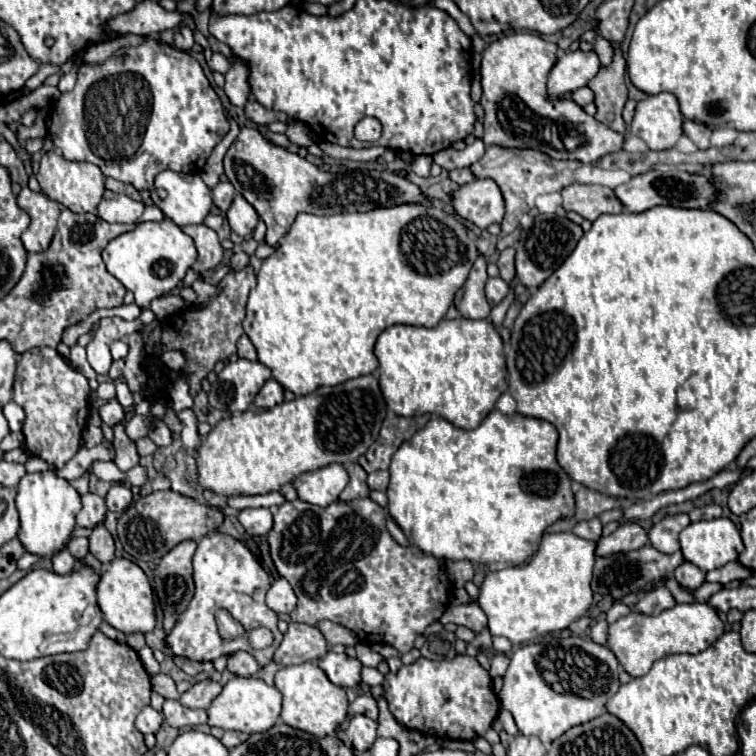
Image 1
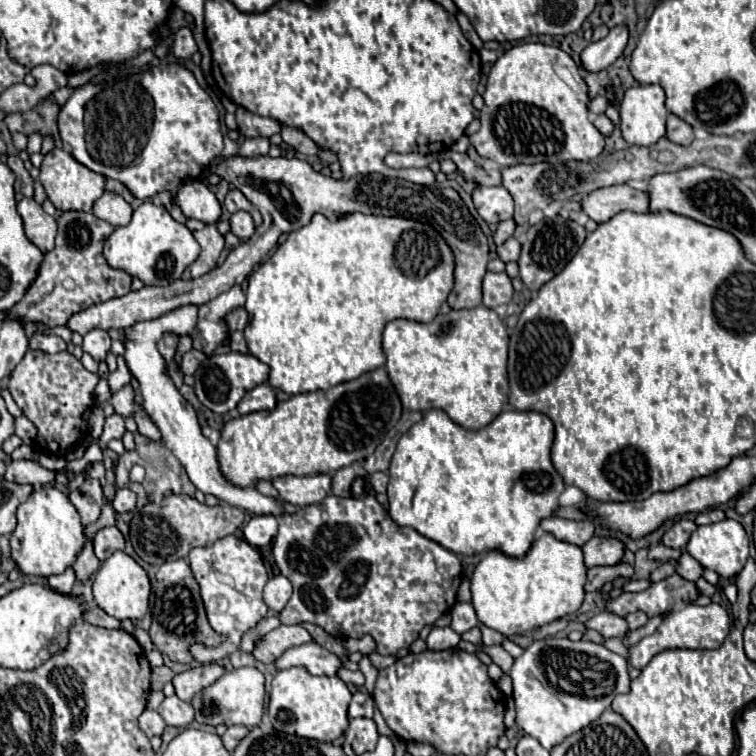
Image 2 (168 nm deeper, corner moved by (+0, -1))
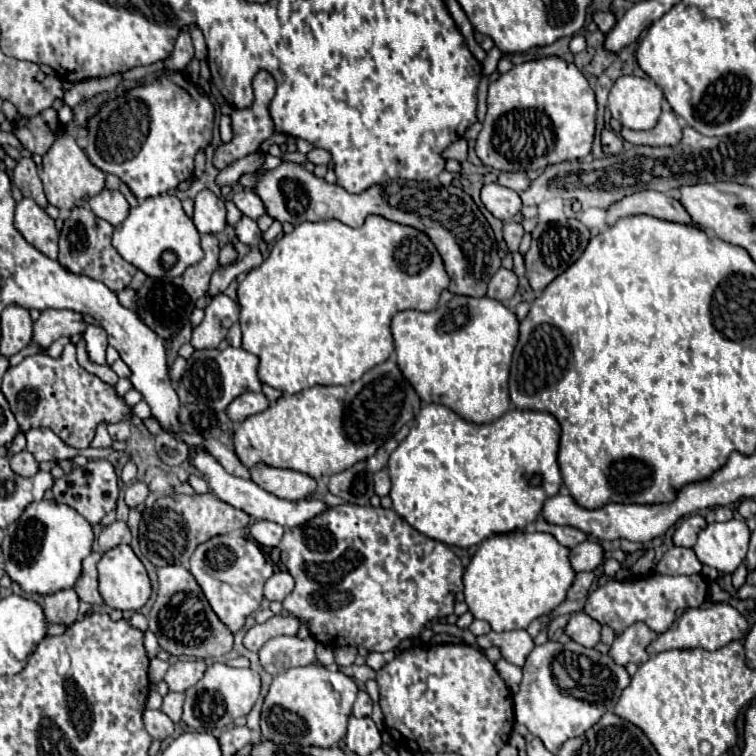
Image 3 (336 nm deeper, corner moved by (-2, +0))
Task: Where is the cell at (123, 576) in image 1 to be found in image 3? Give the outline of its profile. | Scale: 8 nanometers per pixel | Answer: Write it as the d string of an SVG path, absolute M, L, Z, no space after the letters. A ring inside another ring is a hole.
M122 544L122 546L116 546L112 550L108 550L102 560L98 562L98 576L100 576L100 596L104 600L106 606L110 608L118 608L118 610L140 610L150 594L152 594L152 588L150 588L150 578L146 574L146 568L142 566L142 562L138 560L138 556L132 552L130 546Z

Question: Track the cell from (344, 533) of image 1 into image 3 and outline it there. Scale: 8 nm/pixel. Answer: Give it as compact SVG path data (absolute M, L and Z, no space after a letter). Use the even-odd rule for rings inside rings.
M340 504L340 506L330 506L328 510L324 510L322 514L314 516L312 520L300 524L300 526L294 526L294 528L288 528L282 536L282 542L280 542L280 560L282 564L286 566L286 570L292 574L292 578L296 580L296 588L286 596L286 600L282 602L282 606L292 612L294 616L298 616L308 628L310 628L310 634L322 642L322 644L328 644L330 648L340 648L340 646L364 646L368 652L388 652L388 650L394 650L398 648L398 644L404 640L404 638L418 638L426 626L426 622L430 622L432 618L446 618L448 614L454 612L454 598L456 598L456 592L460 592L464 588L464 566L460 562L460 558L442 542L438 540L432 540L424 534L420 534L418 530L414 530L408 522L404 522L404 518L400 518L392 508L374 508L370 504L366 506L356 506L356 504Z

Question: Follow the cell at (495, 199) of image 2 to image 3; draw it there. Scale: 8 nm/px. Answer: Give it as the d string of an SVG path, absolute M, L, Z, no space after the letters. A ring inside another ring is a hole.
M500 184L482 186L480 198L482 198L482 204L486 206L486 210L498 220L510 220L522 208L520 196L514 190L508 190L508 188L500 186Z

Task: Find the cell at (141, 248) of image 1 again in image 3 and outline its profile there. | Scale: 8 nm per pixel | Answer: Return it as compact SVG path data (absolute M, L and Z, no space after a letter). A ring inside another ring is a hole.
M170 194L146 198L146 202L132 208L128 218L114 228L112 246L126 262L136 266L150 278L176 278L188 266L194 266L204 258L204 252L200 248L200 232L184 214L180 200Z

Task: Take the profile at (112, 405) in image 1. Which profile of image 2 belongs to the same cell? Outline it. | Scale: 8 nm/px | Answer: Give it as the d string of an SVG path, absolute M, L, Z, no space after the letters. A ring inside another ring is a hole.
M114 413L112 417L106 417L106 423L104 423L104 433L100 437L100 443L106 445L110 439L122 439L124 435L124 417Z

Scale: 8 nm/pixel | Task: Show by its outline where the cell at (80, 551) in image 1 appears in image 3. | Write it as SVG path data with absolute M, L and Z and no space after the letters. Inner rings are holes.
M92 552L88 558L84 558L82 574L74 584L78 598L92 604L92 606L102 604L102 598L98 594L98 572L96 572L96 564L100 562L100 558L102 558L100 552Z

